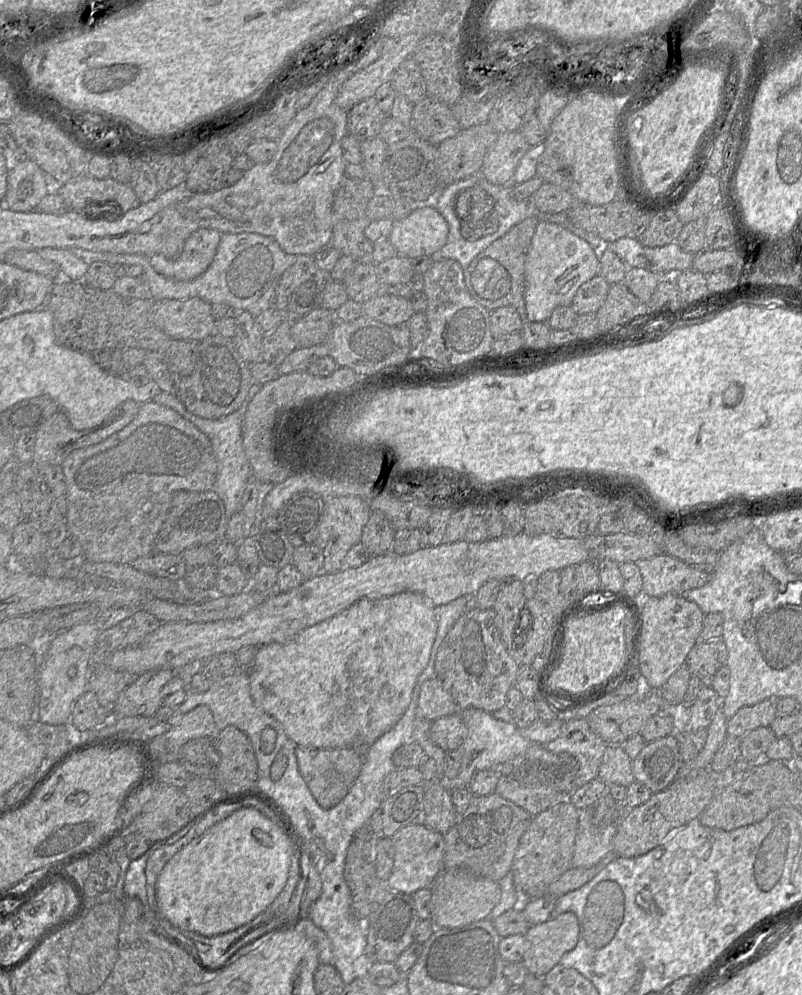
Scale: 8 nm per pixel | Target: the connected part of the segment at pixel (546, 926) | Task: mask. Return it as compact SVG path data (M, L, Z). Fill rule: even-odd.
M564 912L556 918L531 925L525 933L527 950L522 962L528 972L544 977L562 956L571 951L579 938L579 923L573 912Z

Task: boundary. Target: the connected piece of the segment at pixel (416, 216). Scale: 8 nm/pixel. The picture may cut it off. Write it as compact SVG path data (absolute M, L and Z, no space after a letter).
M434 205L412 211L401 220L394 220L388 240L397 254L409 258L432 256L447 242L449 227Z

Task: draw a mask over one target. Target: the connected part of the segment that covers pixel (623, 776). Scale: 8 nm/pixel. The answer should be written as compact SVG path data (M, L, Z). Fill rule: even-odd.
M609 744L607 746L598 770L598 777L608 786L621 785L628 787L634 782L632 760L622 745Z

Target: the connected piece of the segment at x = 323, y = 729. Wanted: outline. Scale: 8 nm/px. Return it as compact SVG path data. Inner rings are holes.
M404 592L394 596L371 600L363 598L341 613L302 631L293 641L285 644L271 643L258 647L253 662L254 672L249 677L250 694L255 705L275 718L288 737L297 746L316 749L355 747L367 749L380 736L393 728L407 710L419 675L427 667L437 633L437 620L433 606L424 596Z

